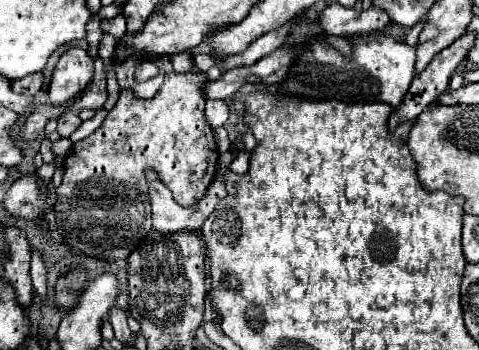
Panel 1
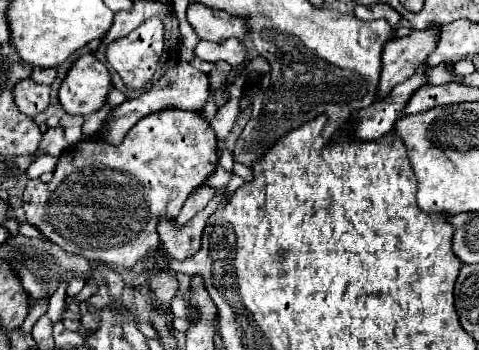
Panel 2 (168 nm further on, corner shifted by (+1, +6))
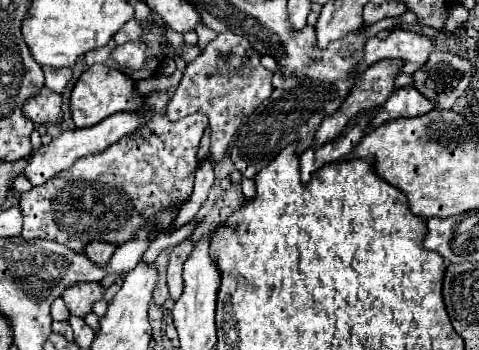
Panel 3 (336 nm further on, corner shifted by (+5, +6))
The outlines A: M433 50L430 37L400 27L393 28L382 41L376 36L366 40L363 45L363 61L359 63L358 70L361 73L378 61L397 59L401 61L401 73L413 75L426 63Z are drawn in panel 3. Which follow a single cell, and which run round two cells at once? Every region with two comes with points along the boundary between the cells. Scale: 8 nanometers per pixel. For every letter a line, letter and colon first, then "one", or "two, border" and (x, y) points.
A: one

